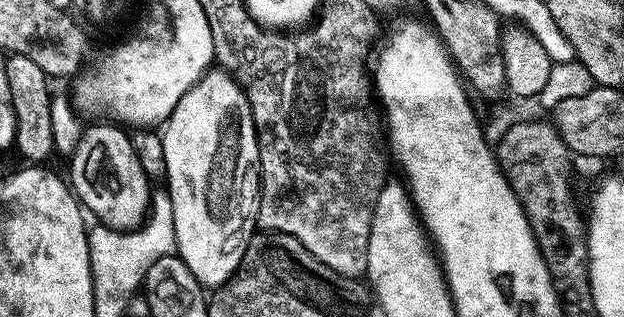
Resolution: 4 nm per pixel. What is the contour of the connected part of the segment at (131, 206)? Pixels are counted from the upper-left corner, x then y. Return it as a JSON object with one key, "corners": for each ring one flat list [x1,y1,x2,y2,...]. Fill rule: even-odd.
{"corners":[[89,125,83,131,80,142,70,155,70,186,89,215,112,222,115,227,128,228,143,223,149,213,150,180,131,146,129,135,116,126]]}

